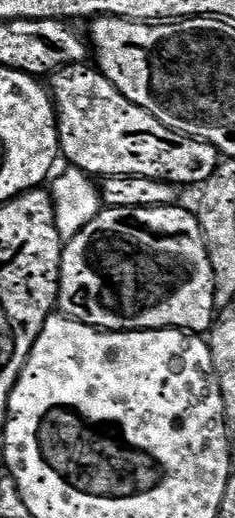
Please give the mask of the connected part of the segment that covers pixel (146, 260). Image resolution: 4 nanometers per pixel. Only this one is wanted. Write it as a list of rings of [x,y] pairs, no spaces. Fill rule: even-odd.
[[[178,204],[166,205],[165,207],[145,207],[144,209],[100,208],[99,213],[93,219],[93,223],[85,226],[69,243],[70,248],[79,250],[72,257],[70,254],[69,260],[63,260],[59,268],[58,312],[64,313],[67,317],[77,315],[80,321],[93,323],[95,328],[104,329],[107,333],[128,333],[129,331],[141,331],[142,329],[182,329],[184,333],[206,334],[217,316],[213,263],[209,263],[209,251],[199,226],[198,216],[192,210],[190,213],[187,209],[179,208]]]

